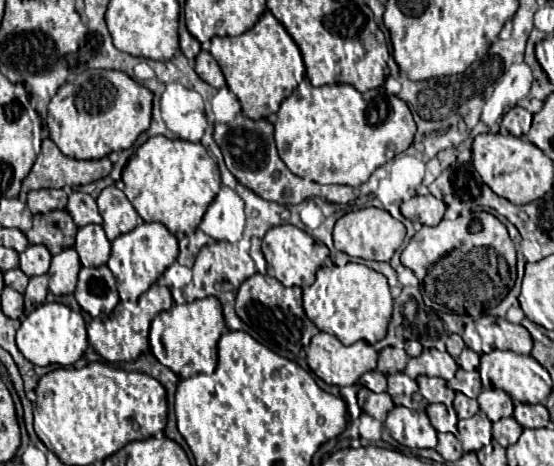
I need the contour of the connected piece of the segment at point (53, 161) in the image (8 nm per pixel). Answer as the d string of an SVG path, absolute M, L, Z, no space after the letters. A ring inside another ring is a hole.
M50 139L42 141L42 151L22 183L22 195L32 189L62 189L78 187L110 175L112 163L108 157L98 161L78 161L66 157Z

